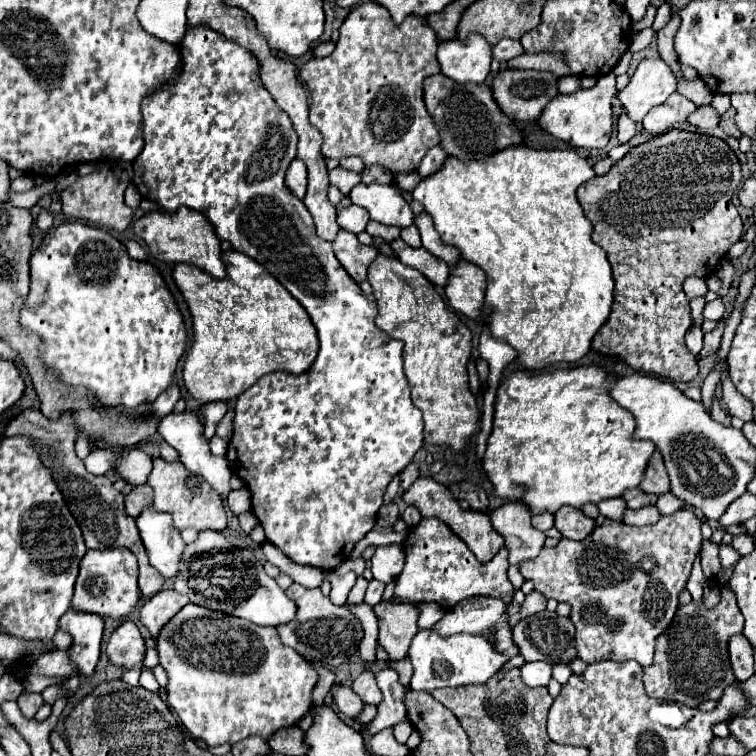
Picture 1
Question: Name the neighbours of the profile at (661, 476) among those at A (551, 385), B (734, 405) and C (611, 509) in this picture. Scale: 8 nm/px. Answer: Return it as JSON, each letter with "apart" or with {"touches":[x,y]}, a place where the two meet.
{"A":{"touches":[645,467]},"B":"apart","C":"apart"}

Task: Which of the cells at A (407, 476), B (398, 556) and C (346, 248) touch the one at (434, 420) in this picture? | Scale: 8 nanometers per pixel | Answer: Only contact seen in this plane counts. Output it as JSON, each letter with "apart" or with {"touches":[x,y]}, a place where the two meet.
{"A":"apart","B":"apart","C":{"touches":[369,265]}}

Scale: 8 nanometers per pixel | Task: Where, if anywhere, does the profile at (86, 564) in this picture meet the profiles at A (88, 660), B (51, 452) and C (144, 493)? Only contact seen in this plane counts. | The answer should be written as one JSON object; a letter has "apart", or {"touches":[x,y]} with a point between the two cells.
{"A":{"touches":[87,611]},"B":{"touches":[136,561]},"C":"apart"}

